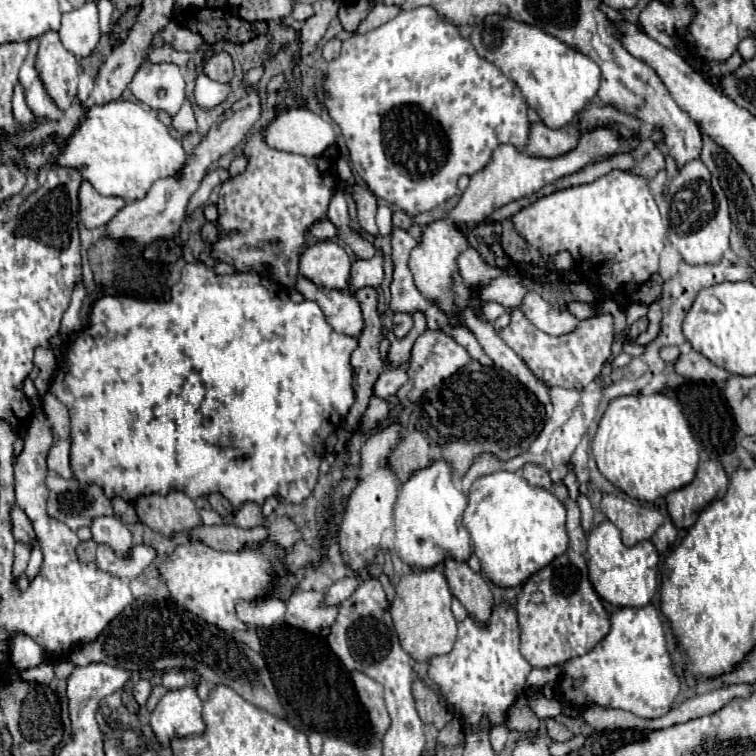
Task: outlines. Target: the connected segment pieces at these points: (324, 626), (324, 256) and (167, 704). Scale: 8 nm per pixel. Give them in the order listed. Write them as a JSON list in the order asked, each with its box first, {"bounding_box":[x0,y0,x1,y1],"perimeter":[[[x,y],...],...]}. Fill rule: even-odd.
[{"bounding_box":[286,589,338,635],"perimeter":[[[294,589],[294,593],[288,599],[286,621],[298,629],[328,635],[330,625],[336,619],[338,607],[322,607],[320,601],[322,593]]]},{"bounding_box":[300,241,352,289],"perimeter":[[[318,241],[300,257],[300,273],[318,287],[348,289],[350,271],[352,259],[336,241]]]},{"bounding_box":[150,687,202,745],"perimeter":[[[194,687],[168,691],[152,711],[150,727],[164,745],[168,745],[174,737],[202,733],[202,701],[198,699]]]}]

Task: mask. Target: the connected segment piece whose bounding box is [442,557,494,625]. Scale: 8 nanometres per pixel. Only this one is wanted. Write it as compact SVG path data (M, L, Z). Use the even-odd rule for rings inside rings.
M452 557L444 559L444 573L450 585L452 595L466 607L466 611L480 621L482 625L488 621L490 611L494 607L492 593L484 581L484 577L472 571L464 561L456 561Z

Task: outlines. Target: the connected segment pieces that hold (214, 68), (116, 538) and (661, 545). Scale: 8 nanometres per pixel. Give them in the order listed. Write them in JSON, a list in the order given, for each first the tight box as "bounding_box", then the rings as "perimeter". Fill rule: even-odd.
[{"bounding_box":[202,51,234,83],"perimeter":[[[220,51],[220,53],[214,53],[210,55],[206,61],[204,61],[204,67],[202,71],[218,81],[218,83],[230,83],[232,77],[234,77],[234,65],[232,65],[232,57],[226,53],[226,51]]]},{"bounding_box":[90,517,132,555],"perimeter":[[[96,517],[90,529],[92,529],[92,539],[96,543],[110,545],[118,555],[126,555],[132,547],[132,535],[120,523],[118,517]]]},{"bounding_box":[652,521,678,551],"perimeter":[[[666,521],[654,535],[652,535],[652,543],[656,545],[658,551],[668,551],[668,547],[676,541],[676,535],[678,535],[678,529],[674,527],[672,521]]]}]

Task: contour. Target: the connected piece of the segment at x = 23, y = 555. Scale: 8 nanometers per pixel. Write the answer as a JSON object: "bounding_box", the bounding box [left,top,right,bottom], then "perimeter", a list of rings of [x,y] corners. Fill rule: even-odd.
{"bounding_box":[14,541,28,575],"perimeter":[[[18,541],[16,543],[16,559],[14,559],[14,575],[20,575],[26,571],[26,565],[28,565],[28,545]]]}

